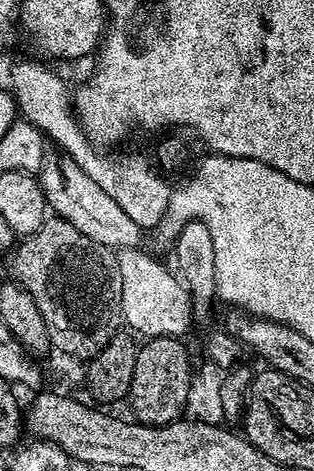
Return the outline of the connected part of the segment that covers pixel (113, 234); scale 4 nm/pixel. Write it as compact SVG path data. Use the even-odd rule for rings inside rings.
M69 158L63 159L63 161L62 176L50 176L47 180L41 181L42 194L46 198L49 211L72 226L76 226L76 230L80 230L80 234L84 234L99 245L129 245L131 243L130 235L136 232L132 218L108 194L100 190L100 186L92 178L88 178L76 162Z

